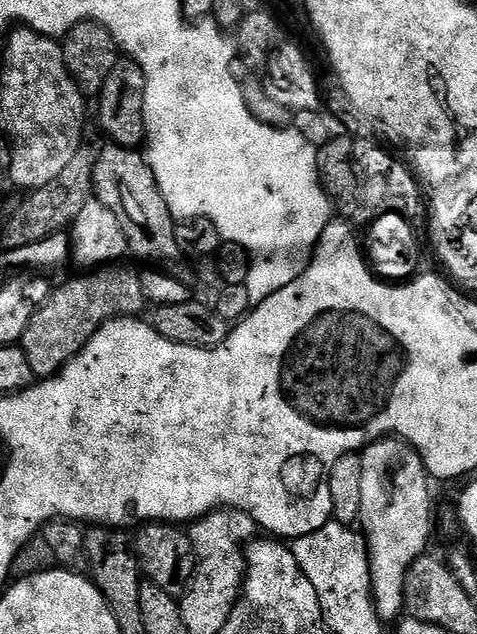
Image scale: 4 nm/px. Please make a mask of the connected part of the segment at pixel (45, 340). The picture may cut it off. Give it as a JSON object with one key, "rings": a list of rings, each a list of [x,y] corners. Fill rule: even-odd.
{"rings":[[[106,264],[92,272],[82,273],[85,274],[82,278],[70,277],[54,289],[43,305],[37,307],[19,345],[27,352],[27,361],[38,379],[52,378],[57,371],[63,369],[76,354],[80,354],[87,340],[91,340],[91,336],[95,336],[97,329],[105,322],[111,321],[112,318],[131,318],[140,315],[141,309],[146,309],[140,273],[129,266],[121,265],[125,264]]]}

